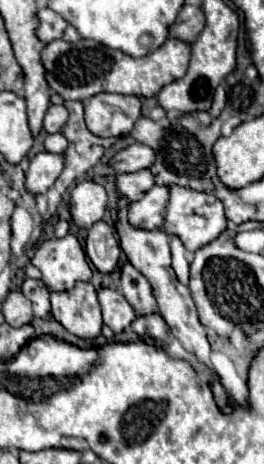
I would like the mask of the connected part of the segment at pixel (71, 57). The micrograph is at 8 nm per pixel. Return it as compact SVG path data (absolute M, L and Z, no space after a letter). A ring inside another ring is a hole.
M58 39L46 43L42 49L42 65L46 69L48 85L60 97L70 101L88 101L92 95L102 91L150 99L156 97L164 85L184 77L188 63L190 47L180 39L166 39L162 47L140 59L134 59L122 51L104 47L90 39L80 39L76 43L66 43Z

